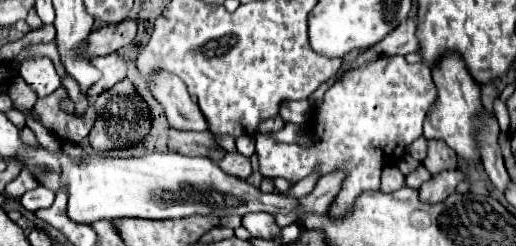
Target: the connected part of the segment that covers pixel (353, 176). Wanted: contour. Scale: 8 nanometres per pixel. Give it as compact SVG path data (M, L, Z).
M388 56L388 60L364 64L364 68L356 68L356 72L346 72L326 92L316 116L316 140L312 140L308 148L276 142L268 132L256 136L260 172L270 178L282 176L294 182L314 170L320 170L320 174L344 170L348 176L330 208L334 216L342 216L358 194L380 186L384 164L404 156L404 150L422 134L422 122L434 98L436 88L432 84L430 66L424 62L408 64L404 56Z

